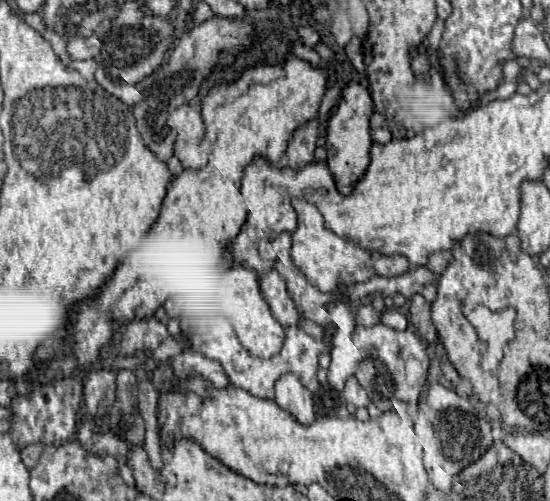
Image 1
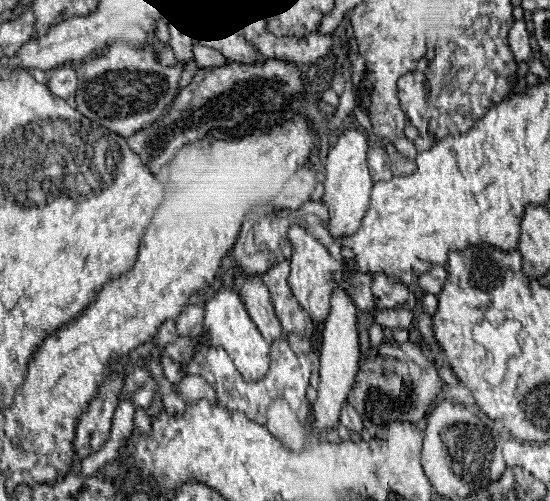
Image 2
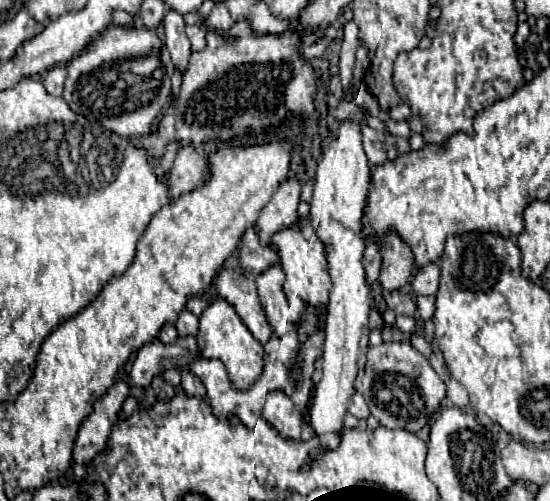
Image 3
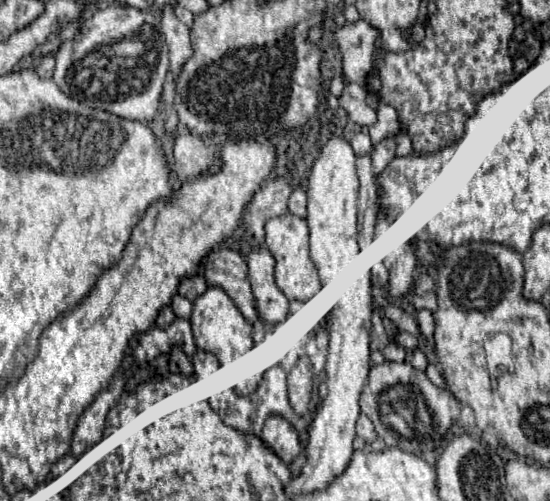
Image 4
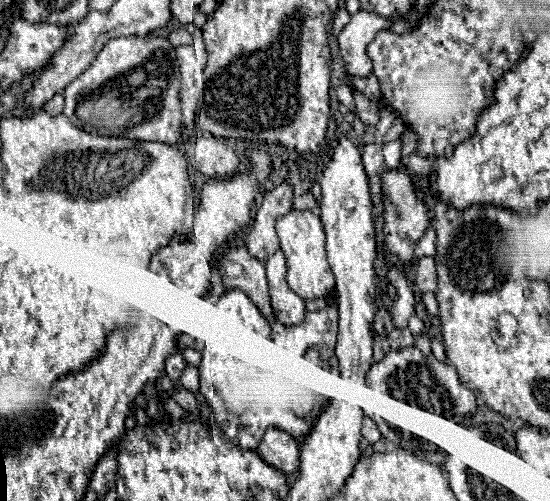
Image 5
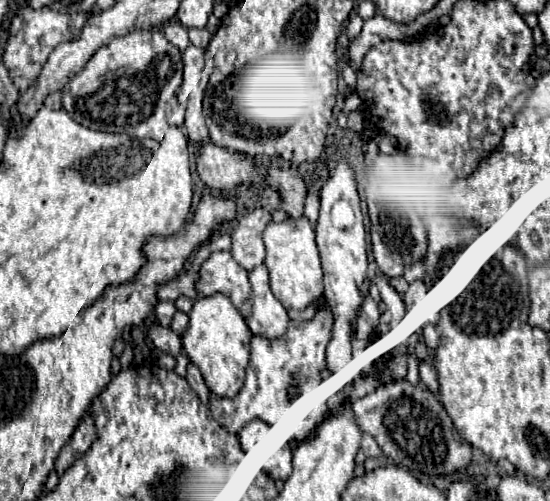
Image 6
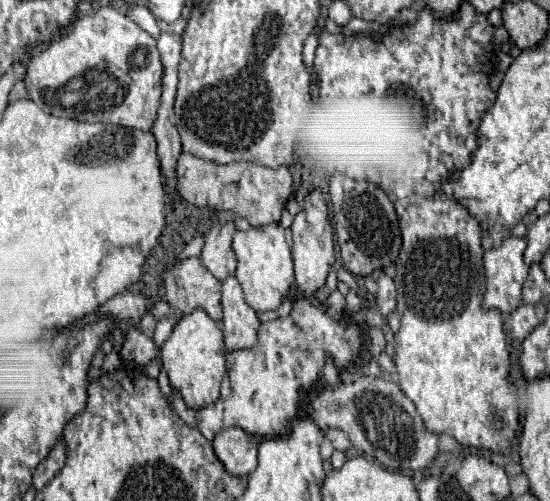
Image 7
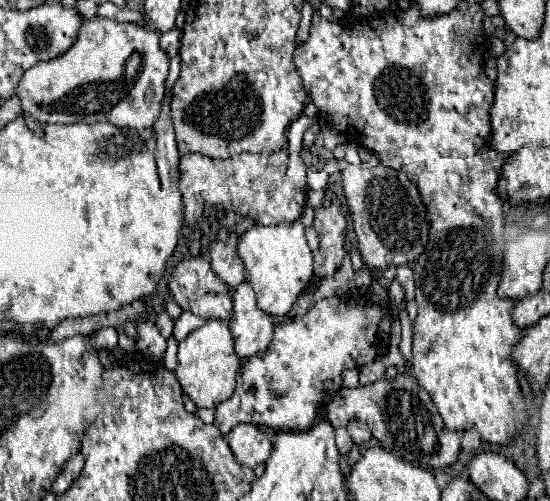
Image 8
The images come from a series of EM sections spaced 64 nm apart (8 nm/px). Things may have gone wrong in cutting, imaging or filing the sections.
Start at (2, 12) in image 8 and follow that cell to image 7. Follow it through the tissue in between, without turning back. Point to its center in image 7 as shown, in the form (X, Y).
(2, 26)

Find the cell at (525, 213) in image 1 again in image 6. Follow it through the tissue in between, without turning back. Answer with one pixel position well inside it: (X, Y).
(549, 285)

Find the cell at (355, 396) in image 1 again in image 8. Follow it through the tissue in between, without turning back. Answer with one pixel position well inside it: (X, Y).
(358, 430)

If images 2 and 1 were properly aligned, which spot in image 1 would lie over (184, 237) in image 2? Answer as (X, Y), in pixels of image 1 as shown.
(194, 220)

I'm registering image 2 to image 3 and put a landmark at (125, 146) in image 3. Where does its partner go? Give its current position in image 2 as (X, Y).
(131, 146)

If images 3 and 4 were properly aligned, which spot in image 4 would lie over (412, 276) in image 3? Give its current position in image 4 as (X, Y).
(415, 290)

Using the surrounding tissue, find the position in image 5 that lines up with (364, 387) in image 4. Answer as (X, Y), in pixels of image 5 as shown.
(373, 370)

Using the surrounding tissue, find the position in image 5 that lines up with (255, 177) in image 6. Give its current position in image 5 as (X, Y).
(261, 171)

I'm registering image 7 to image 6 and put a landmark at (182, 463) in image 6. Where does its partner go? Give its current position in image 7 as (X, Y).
(161, 470)

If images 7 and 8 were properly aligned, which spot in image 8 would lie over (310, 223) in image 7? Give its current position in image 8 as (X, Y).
(329, 214)

